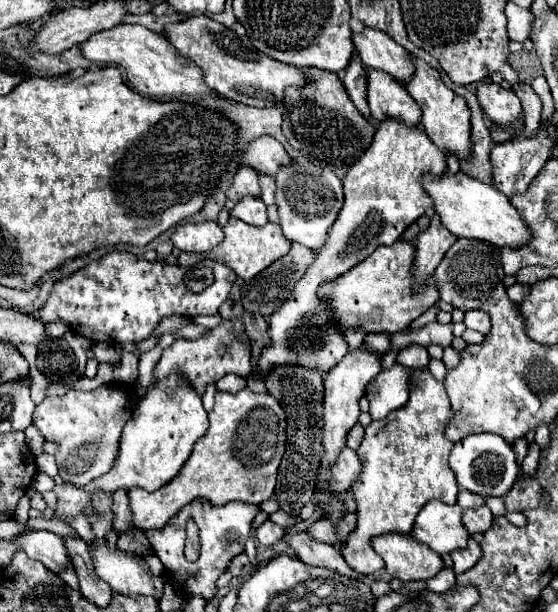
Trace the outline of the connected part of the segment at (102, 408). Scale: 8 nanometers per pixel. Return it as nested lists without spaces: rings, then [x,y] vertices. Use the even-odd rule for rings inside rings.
[[[109,382],[91,392],[69,390],[65,396],[47,396],[35,406],[33,426],[47,442],[57,444],[55,460],[59,476],[65,482],[85,486],[111,470],[111,464],[115,464],[115,456],[119,454],[123,424],[131,418],[139,400],[141,398],[133,384]]]

